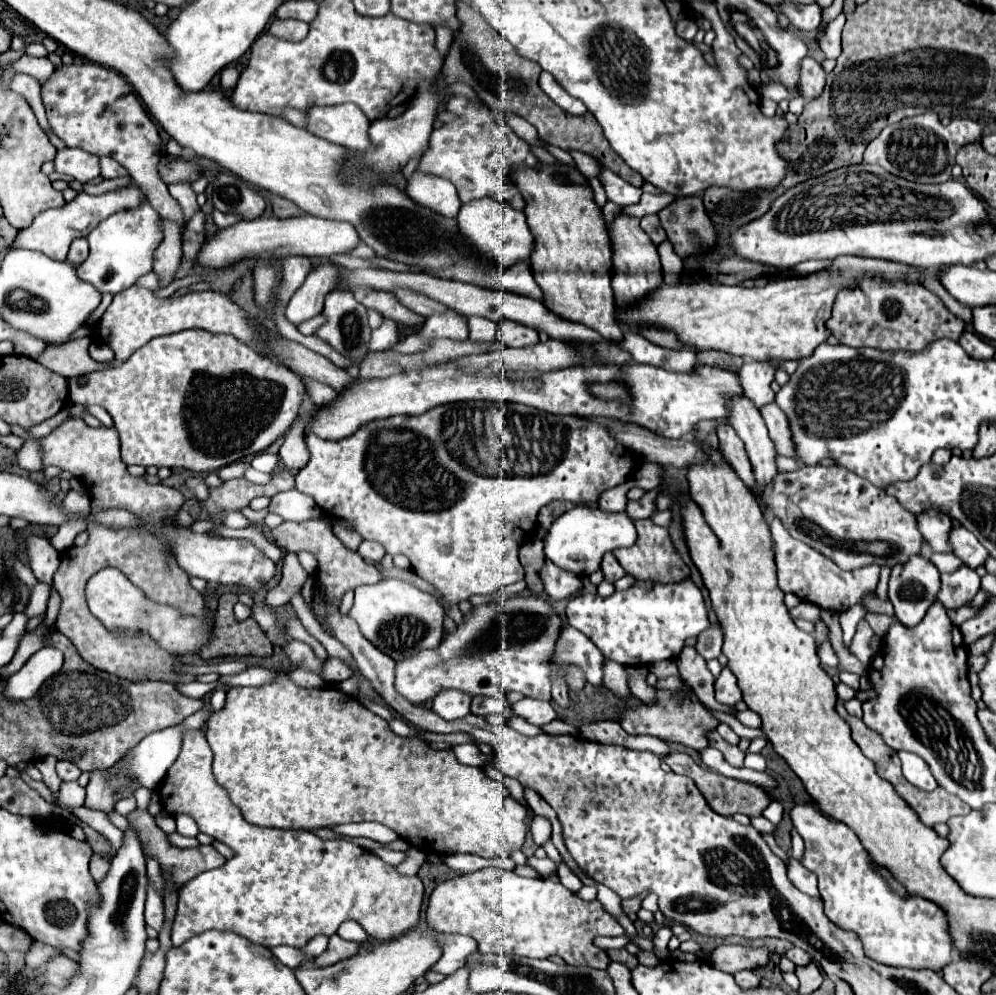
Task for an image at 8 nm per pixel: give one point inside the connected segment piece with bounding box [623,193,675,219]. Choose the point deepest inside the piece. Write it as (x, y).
(649, 204)

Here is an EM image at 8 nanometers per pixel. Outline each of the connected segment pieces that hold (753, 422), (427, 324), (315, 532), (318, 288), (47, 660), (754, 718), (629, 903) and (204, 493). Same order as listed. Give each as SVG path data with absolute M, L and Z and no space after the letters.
M736 395L728 403L728 413L730 413L728 415L730 425L746 443L746 451L752 461L758 487L766 487L768 483L772 483L772 477L778 471L774 461L776 451L772 447L772 441L768 437L760 411L754 407L754 403L746 395Z
M448 311L448 315L432 315L432 319L424 321L422 329L418 329L412 337L406 337L404 343L396 343L388 351L412 355L426 351L436 339L452 339L452 341L468 339L468 325L464 315L460 317L454 311Z
M324 515L308 519L308 521L302 521L302 523L284 521L276 529L272 529L272 537L274 537L274 541L276 541L276 545L280 549L294 551L294 553L296 551L312 551L316 555L316 559L318 559L318 573L316 573L316 577L318 577L324 593L330 599L338 599L334 603L340 603L342 595L348 589L356 589L358 585L380 581L378 569L372 563L366 563L360 555L356 555L356 551L344 547L340 543L340 539L336 539L336 535L332 533L332 525L328 523L328 519Z
M332 263L316 265L308 273L304 285L292 295L290 303L286 305L286 311L284 311L286 319L298 327L300 323L320 315L324 307L324 295L332 291L332 287L336 287L338 277L340 273L336 265Z
M42 647L24 663L20 671L8 677L4 687L4 697L10 701L32 699L46 679L56 675L62 667L62 653L54 647Z
M750 709L738 711L736 717L742 724L749 728L755 729L761 727L761 719L759 715Z
M644 892L640 895L637 895L630 899L622 900L622 907L625 913L636 913L641 908L642 900L648 895L648 893Z
M192 477L192 479L186 481L186 485L188 485L188 489L194 491L196 499L200 499L200 501L206 501L206 499L208 499L208 487L206 487L206 483L204 483L202 479Z

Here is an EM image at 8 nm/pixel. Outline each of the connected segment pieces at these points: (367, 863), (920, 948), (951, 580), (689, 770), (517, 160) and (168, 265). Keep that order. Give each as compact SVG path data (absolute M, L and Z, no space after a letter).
M202 729L184 731L180 755L166 771L166 777L158 783L158 793L164 811L168 811L174 817L182 813L190 815L196 821L200 833L206 833L216 841L226 843L234 851L234 857L226 861L222 867L204 871L180 889L178 911L172 925L174 947L180 947L184 941L192 939L198 933L204 933L206 929L232 931L264 947L302 947L310 937L318 933L328 937L334 935L340 923L348 919L360 923L364 931L378 941L398 937L418 925L418 913L424 895L420 877L408 877L398 873L396 867L388 865L372 851L362 849L360 845L350 841L326 841L306 831L298 833L290 829L270 829L244 821L240 809L234 803L230 803L226 789L220 787L212 775L212 751Z
M796 805L790 819L804 839L802 865L818 875L824 913L838 927L856 931L870 959L892 967L932 971L942 971L952 961L952 939L944 911L928 899L900 899L900 895L888 891L884 879L872 871L868 853L848 825L826 817L814 805Z
M960 567L954 573L942 573L942 589L938 593L938 599L944 603L946 609L960 609L966 607L972 597L980 589L980 577L970 567Z
M672 751L664 757L664 763L678 775L686 775L690 779L694 779L696 787L702 791L702 795L706 797L708 805L712 811L716 811L718 815L724 815L724 817L732 817L736 813L742 813L742 815L748 815L748 817L760 817L762 811L770 805L772 797L762 789L762 787L756 787L752 783L742 783L738 779L730 779L730 777L724 777L716 771L710 771L708 767L702 767L698 765L690 755L686 753L678 753L678 751Z
M452 95L446 103L446 109L456 113L458 119L432 131L430 149L426 151L426 155L422 155L420 169L424 173L450 179L456 185L462 203L482 197L494 197L502 203L508 203L510 207L524 209L524 199L510 181L510 171L514 165L538 167L538 159L530 153L528 143L520 139L514 131L512 137L490 139L498 123L490 117L490 109L484 103L472 103L468 97Z
M162 219L162 233L164 239L154 251L154 271L162 275L162 287L166 287L172 281L172 275L180 267L180 255L182 255L182 229L172 219Z

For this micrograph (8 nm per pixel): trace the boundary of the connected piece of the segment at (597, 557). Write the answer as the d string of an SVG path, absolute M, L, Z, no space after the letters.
M576 505L552 523L548 537L544 541L544 553L556 565L568 571L574 571L578 575L590 575L600 569L604 553L614 551L618 547L632 547L636 539L638 539L638 531L634 527L632 517L626 511L608 513L598 507Z

